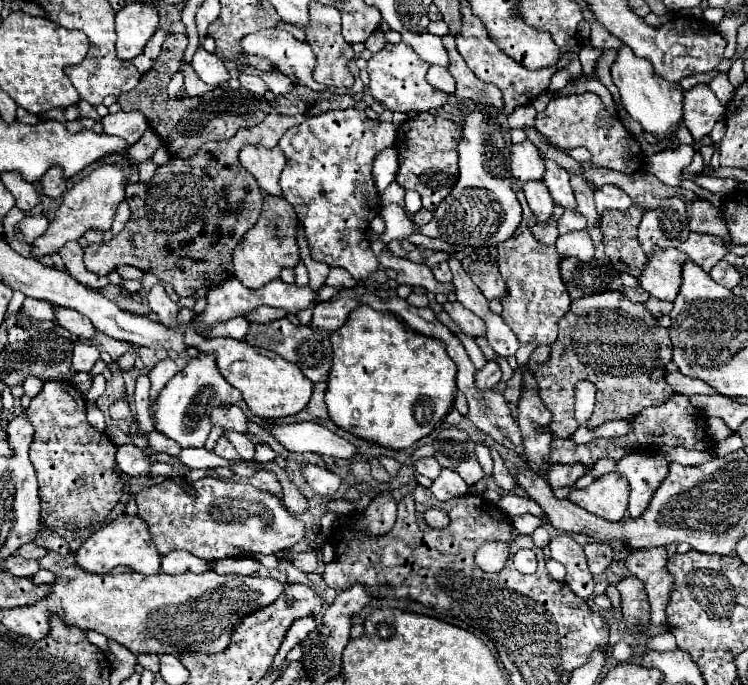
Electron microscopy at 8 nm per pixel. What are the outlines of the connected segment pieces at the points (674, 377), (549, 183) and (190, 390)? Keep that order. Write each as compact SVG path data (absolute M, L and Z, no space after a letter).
M678 371L676 373L666 373L666 383L674 389L674 393L680 393L680 395L716 395L716 391L706 385L704 381L698 381L698 379L690 379L690 377L684 377L680 375Z
M546 159L546 171L544 171L544 183L550 191L550 197L554 199L556 205L562 205L564 209L576 211L576 199L570 187L570 175L568 171L564 171L558 163L552 163L550 159Z
M202 353L202 357L192 359L178 375L174 375L166 387L160 391L158 399L152 407L152 417L156 429L166 435L168 439L174 439L182 449L186 447L204 447L208 433L210 433L210 413L220 403L238 403L240 393L220 375L212 355Z

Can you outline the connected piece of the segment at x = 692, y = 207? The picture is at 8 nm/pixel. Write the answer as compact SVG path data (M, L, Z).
M692 201L692 203L688 203L688 215L690 215L690 231L720 235L730 245L730 235L728 235L726 223L724 223L720 211L716 211L716 207L712 207L712 203Z

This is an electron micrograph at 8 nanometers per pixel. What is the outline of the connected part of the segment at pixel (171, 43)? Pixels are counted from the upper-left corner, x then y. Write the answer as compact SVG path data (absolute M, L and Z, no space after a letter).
M168 35L156 63L152 65L152 71L146 71L142 75L136 89L118 97L122 111L142 111L150 123L150 129L160 135L160 139L162 139L164 147L170 151L170 155L180 157L180 159L188 159L188 157L196 155L198 149L206 141L230 139L232 135L238 133L238 129L258 125L260 121L264 121L264 117L270 111L270 103L264 97L252 95L246 89L234 91L234 89L216 87L202 97L180 97L180 99L164 97L166 85L178 72L186 45L188 45L186 35Z

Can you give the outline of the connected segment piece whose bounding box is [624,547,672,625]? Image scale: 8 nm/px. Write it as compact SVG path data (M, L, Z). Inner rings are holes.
M664 547L630 551L630 555L624 559L626 569L646 585L654 625L666 625L664 609L668 603L668 591L672 589L672 577L666 571L666 561L668 551Z

